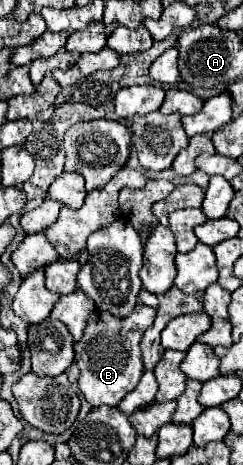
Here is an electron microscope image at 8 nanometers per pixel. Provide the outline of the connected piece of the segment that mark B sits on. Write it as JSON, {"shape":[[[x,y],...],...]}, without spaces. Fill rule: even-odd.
{"shape":[[[138,304],[128,318],[112,318],[100,310],[88,318],[88,330],[84,332],[84,338],[74,346],[74,350],[76,364],[80,368],[78,388],[92,408],[118,406],[122,398],[134,390],[136,382],[144,374],[138,344],[142,334],[152,326],[154,318],[156,310],[144,304]]]}

